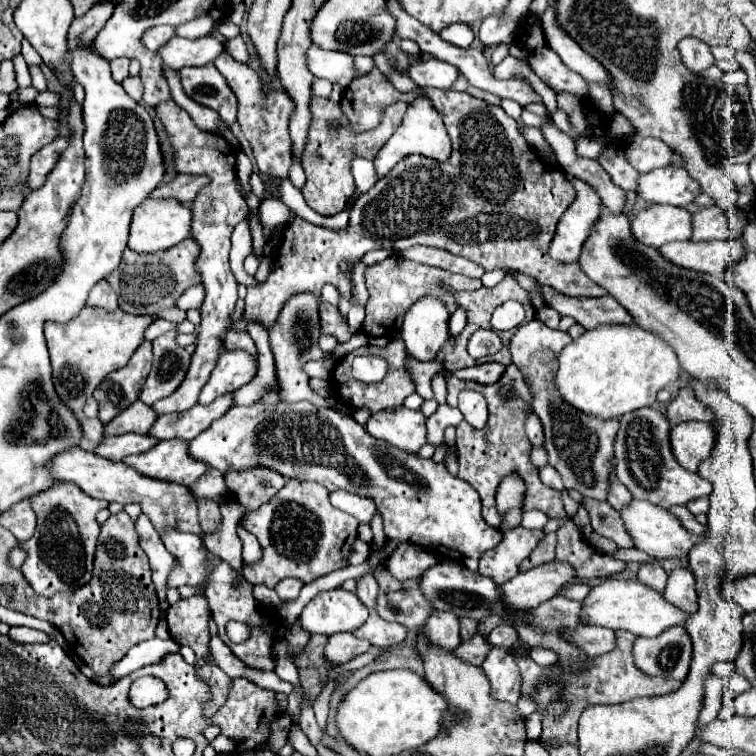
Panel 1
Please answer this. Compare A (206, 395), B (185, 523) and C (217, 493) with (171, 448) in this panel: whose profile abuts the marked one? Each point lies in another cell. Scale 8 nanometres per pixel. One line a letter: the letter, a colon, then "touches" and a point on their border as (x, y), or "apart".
A: apart
B: touches (154, 477)
C: touches (201, 476)

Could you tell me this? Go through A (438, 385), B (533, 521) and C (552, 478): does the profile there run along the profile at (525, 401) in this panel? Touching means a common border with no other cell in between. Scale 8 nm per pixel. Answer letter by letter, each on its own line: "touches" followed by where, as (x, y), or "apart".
A: touches (446, 389)
B: touches (538, 509)
C: touches (546, 483)

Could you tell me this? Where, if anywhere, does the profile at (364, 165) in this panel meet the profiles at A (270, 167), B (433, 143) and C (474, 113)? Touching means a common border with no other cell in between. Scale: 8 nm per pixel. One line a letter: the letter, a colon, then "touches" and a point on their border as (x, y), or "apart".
A: apart
B: touches (375, 168)
C: touches (365, 192)

